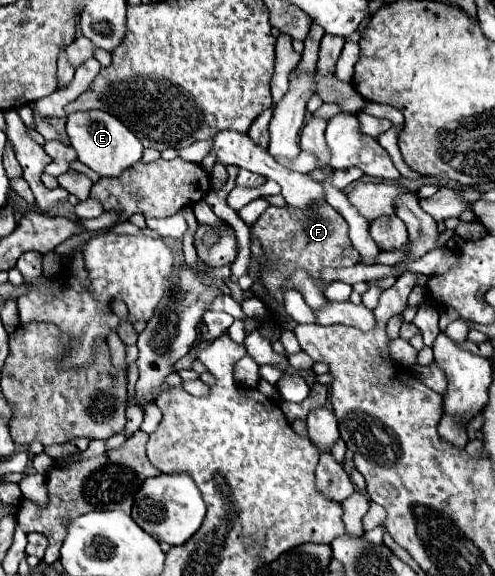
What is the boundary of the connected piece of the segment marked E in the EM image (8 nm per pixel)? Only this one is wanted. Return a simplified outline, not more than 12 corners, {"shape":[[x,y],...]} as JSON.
{"shape":[[70,114],[66,132],[78,160],[120,176],[144,152],[116,116]]}

